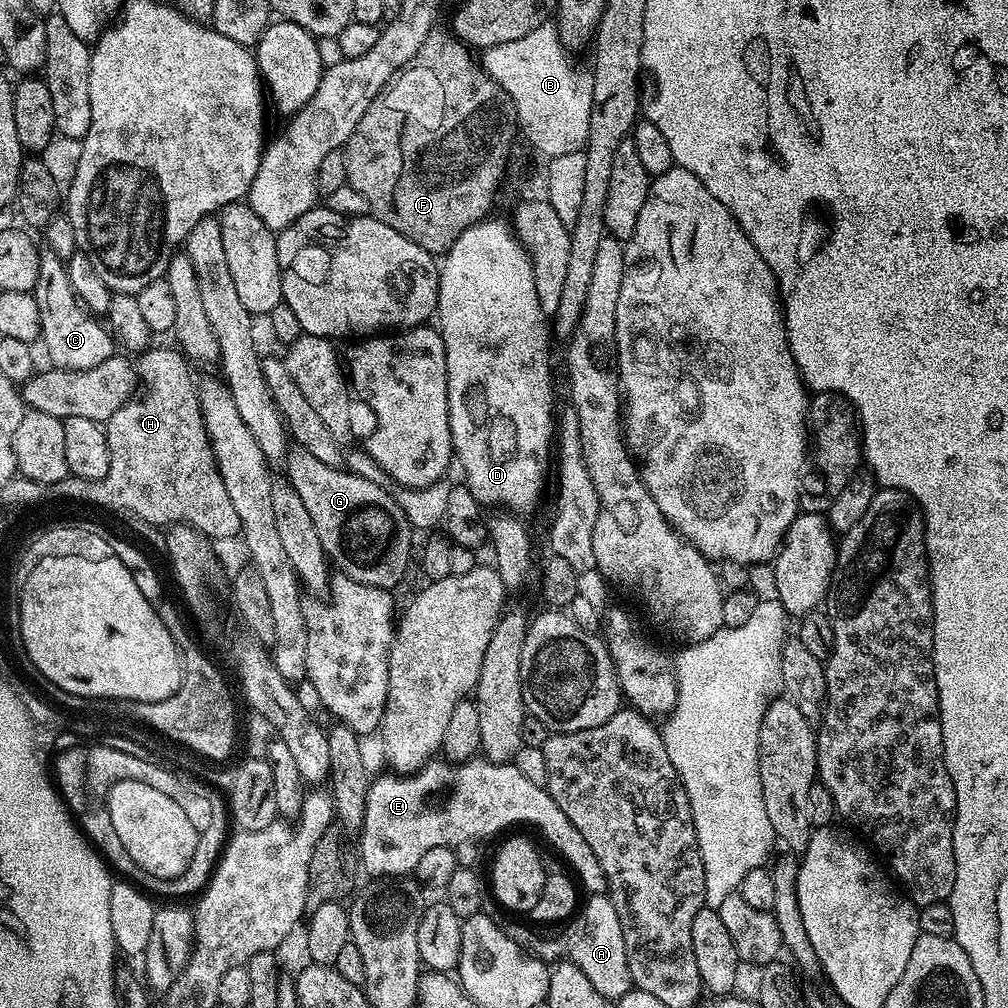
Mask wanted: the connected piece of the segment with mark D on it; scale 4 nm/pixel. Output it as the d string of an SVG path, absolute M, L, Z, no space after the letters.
M485 218L470 226L448 249L443 257L440 269L440 289L435 315L440 316L438 331L444 345L448 362L448 405L450 406L450 428L452 450L457 461L464 463L464 476L468 489L485 506L503 506L517 514L532 512L540 504L540 495L544 492L544 483L548 480L548 463L554 460L554 416L552 420L552 400L554 401L554 381L552 379L552 361L548 352L550 344L550 320L545 316L538 302L538 290L534 284L532 258L527 248L520 243L513 225L504 220Z

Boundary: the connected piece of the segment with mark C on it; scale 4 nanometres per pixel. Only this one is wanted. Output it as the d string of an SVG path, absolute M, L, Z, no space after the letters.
M45 247L40 253L38 262L38 282L34 295L40 311L40 335L42 345L48 351L53 365L66 370L90 370L90 366L98 366L98 362L106 362L106 358L114 355L114 337L103 323L100 324L95 315L80 303L70 282L66 260L54 249Z

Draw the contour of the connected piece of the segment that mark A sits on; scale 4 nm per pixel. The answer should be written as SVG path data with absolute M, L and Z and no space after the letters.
M607 894L589 895L579 905L572 926L572 945L568 947L567 959L586 974L586 979L593 984L594 990L598 990L598 994L617 1002L634 985L630 978L630 962L626 962L626 938L622 938L622 922L618 922L618 910L614 910L612 897Z

